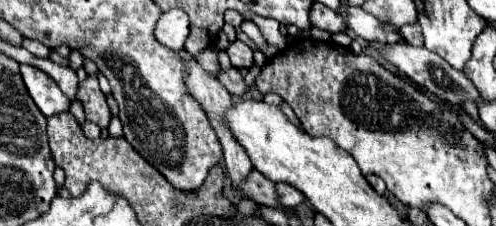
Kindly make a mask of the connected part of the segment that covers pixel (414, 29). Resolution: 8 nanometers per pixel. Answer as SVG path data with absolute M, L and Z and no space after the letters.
M415 22L415 24L405 24L403 28L401 28L401 34L403 34L403 38L405 38L405 42L409 42L409 44L413 44L413 46L423 46L423 40L421 40L421 26Z

